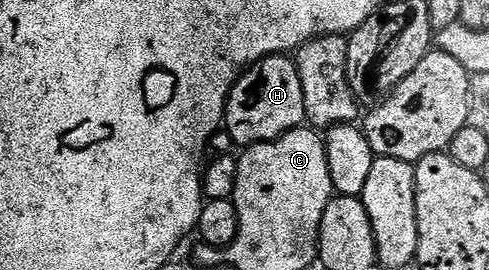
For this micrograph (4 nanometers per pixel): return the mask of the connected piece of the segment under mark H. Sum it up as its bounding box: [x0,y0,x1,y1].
[222,55,306,146]

